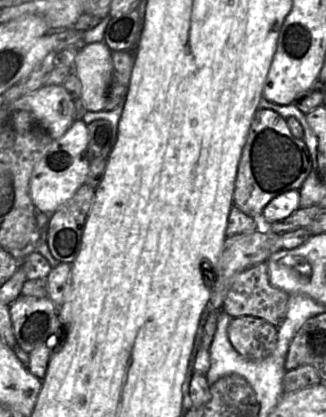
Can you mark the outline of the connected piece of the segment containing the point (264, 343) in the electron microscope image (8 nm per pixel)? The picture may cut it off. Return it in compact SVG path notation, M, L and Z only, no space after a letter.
M258 317L234 318L228 338L238 353L256 365L273 360L278 350L278 328Z

